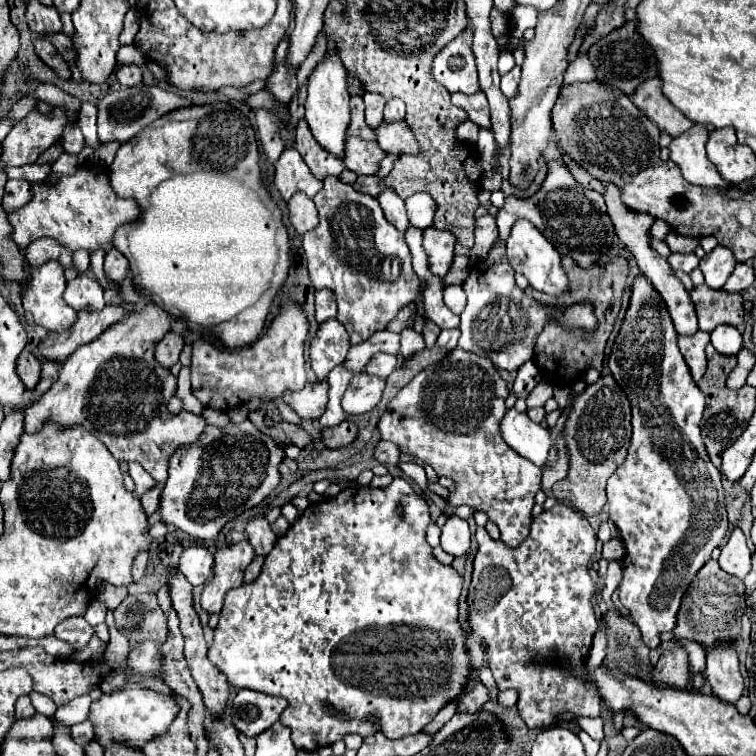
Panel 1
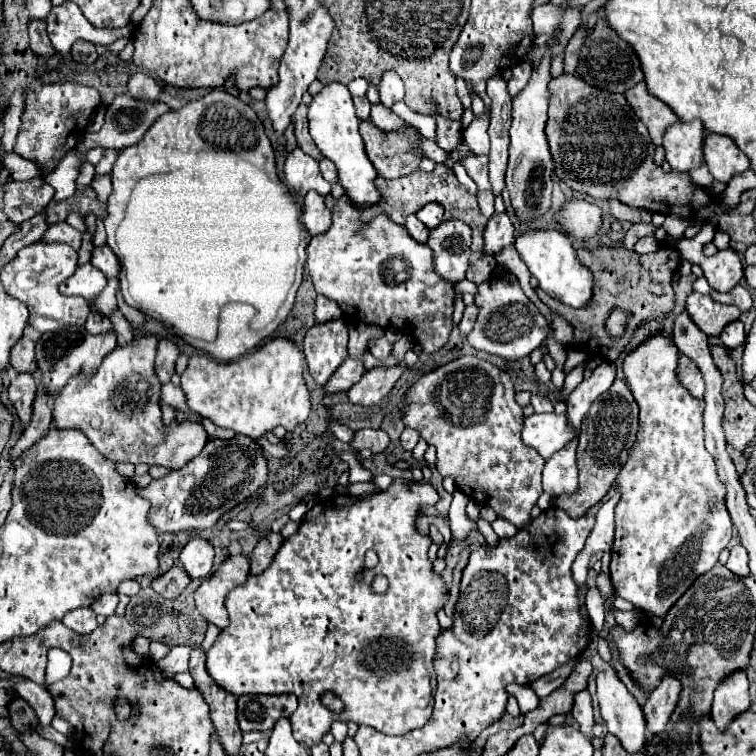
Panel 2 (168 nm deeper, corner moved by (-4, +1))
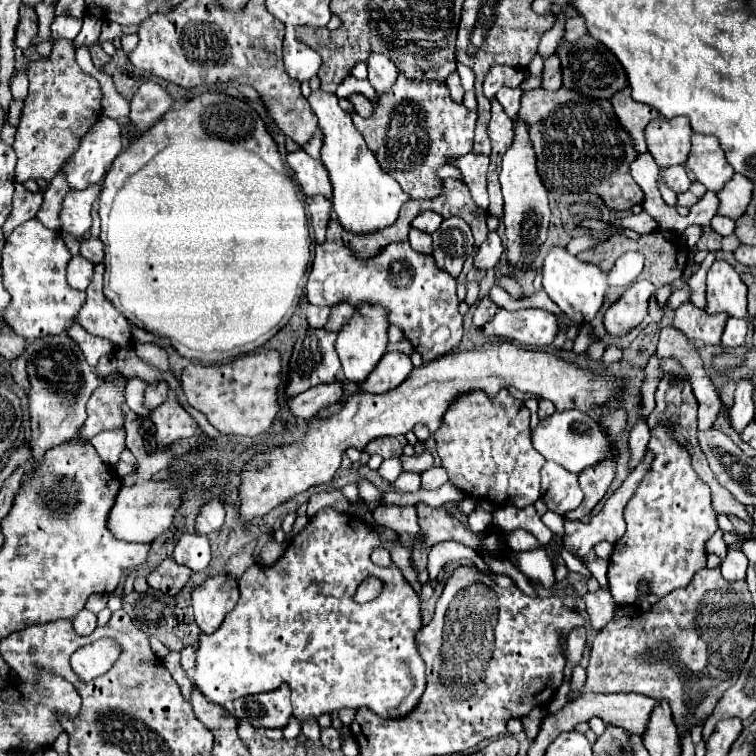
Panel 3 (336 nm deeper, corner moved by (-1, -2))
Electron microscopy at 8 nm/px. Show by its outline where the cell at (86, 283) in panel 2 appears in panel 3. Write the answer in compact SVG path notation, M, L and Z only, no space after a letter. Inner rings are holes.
M80 255L72 257L72 261L68 263L68 277L66 277L70 287L76 287L78 291L86 291L92 275L94 275L94 265L90 261L86 261Z

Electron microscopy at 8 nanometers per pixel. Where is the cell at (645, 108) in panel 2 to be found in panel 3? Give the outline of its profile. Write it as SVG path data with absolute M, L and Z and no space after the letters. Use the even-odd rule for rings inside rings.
M624 87L622 91L618 91L610 101L612 101L614 113L618 115L622 127L632 135L636 151L646 153L648 147L646 147L644 129L652 119L660 117L658 111L654 111L654 107L650 107L650 105L634 101L630 95L630 87Z

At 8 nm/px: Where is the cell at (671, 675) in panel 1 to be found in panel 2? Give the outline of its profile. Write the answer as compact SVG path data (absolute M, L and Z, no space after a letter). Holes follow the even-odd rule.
M665 676L661 684L649 694L647 704L643 706L649 738L659 734L669 722L669 716L675 710L675 704L679 700L679 692L681 692L681 682L675 680L673 676Z

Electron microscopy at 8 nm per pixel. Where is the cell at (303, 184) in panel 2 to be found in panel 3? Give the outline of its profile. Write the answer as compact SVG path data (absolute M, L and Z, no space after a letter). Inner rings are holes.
M298 149L294 153L288 153L286 163L292 169L306 197L310 195L324 195L328 199L332 197L332 185L328 179L328 171L318 159L312 159L304 149Z

